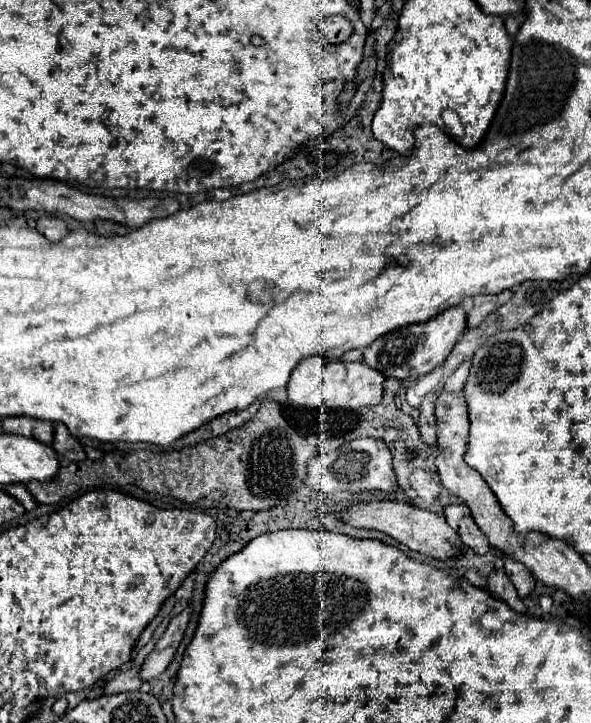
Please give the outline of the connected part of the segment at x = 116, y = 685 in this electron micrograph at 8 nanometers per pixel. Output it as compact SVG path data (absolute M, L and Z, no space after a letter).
M131 667L123 673L119 673L113 681L107 683L105 687L105 693L121 693L121 691L137 691L137 689L131 689L131 687L141 687L143 685L143 679L139 677L139 667Z

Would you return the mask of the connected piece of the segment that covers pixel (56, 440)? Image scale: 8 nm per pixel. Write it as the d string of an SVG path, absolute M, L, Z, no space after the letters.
M53 425L53 443L51 447L55 449L55 453L61 457L61 459L67 459L67 461L83 461L85 459L85 451L81 447L81 443L71 437L71 433L67 433L65 425Z

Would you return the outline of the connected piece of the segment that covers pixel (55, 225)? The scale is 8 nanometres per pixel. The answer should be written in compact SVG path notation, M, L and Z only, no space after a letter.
M43 215L37 219L37 231L51 243L63 239L67 235L67 225L63 219L59 217L53 217L53 215Z

